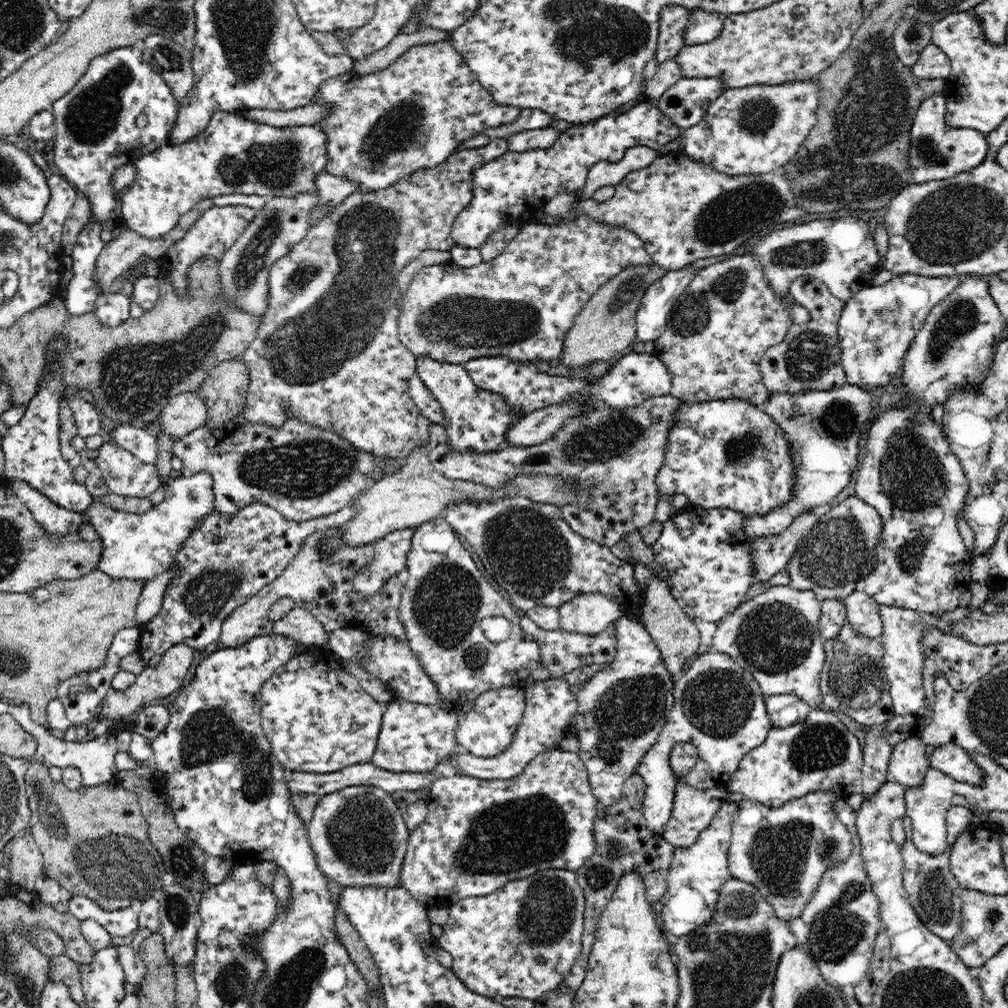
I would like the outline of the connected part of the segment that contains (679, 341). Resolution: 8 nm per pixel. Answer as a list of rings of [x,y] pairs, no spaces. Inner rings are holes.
[[[734,254],[731,258],[709,265],[696,272],[695,278],[690,281],[684,292],[678,296],[676,304],[674,304],[672,311],[669,313],[667,329],[660,335],[660,338],[655,340],[656,348],[654,355],[666,365],[668,372],[671,373],[672,384],[670,394],[679,398],[682,402],[697,403],[710,400],[742,399],[761,407],[770,394],[766,385],[764,385],[764,381],[762,381],[760,360],[763,359],[768,348],[775,347],[786,338],[792,326],[792,320],[789,319],[789,313],[786,311],[786,304],[773,295],[772,289],[766,283],[764,269],[761,267],[758,259],[752,254]]]

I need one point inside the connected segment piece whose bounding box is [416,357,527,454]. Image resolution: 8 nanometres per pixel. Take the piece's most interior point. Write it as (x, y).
(476, 420)

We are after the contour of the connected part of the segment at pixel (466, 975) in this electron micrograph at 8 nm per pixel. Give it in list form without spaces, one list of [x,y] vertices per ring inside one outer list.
[[[544,869],[522,880],[509,880],[494,892],[488,893],[487,896],[472,896],[464,900],[457,901],[450,906],[449,919],[443,926],[444,932],[437,938],[438,947],[447,950],[452,955],[453,961],[451,969],[456,973],[460,980],[464,981],[464,985],[472,989],[475,993],[481,993],[484,996],[492,997],[520,997],[527,998],[533,1001],[543,996],[545,992],[556,988],[564,977],[570,972],[570,968],[574,966],[576,959],[579,958],[582,952],[582,934],[585,921],[585,897],[582,887],[578,884],[577,877],[573,871],[568,869]]]

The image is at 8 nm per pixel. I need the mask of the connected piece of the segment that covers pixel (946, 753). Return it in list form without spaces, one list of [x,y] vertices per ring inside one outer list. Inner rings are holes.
[[[954,743],[937,746],[929,759],[931,768],[941,770],[947,776],[980,786],[984,782],[984,770],[980,769],[967,750]]]

